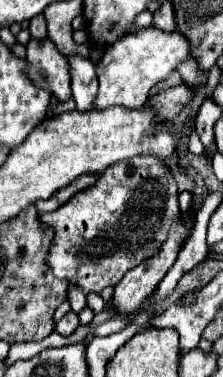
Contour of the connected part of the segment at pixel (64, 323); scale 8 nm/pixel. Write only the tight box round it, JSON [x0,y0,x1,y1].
[55,311,79,335]

